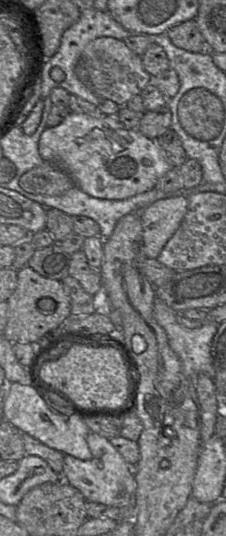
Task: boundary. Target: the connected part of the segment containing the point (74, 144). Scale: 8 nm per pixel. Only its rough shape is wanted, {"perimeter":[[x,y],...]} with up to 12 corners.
{"perimeter":[[70,112],[38,152],[100,199],[149,191],[173,167],[155,139]]}

